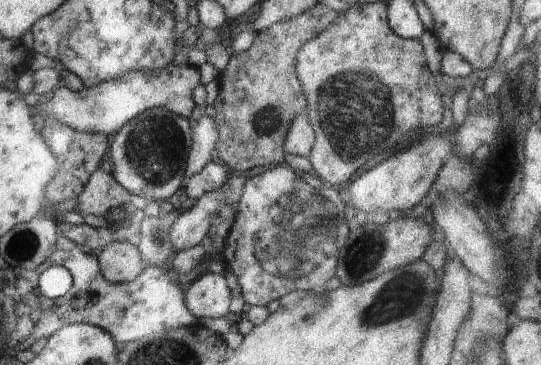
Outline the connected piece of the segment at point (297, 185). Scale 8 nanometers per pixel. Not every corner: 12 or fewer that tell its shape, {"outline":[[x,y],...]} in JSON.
{"outline":[[285,163],[248,179],[223,257],[245,303],[322,291],[353,222]]}

